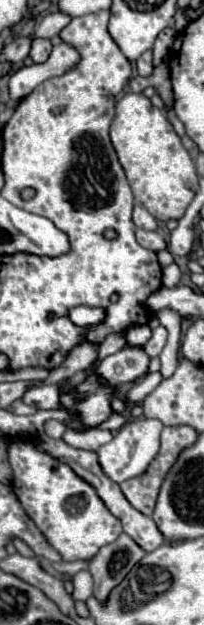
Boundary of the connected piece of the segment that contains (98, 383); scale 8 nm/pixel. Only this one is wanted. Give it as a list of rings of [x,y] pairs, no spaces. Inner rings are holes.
[[[89,374],[77,386],[77,390],[73,390],[71,394],[61,394],[61,404],[67,410],[77,412],[85,428],[95,428],[113,414],[109,400],[115,388],[105,384],[105,380],[97,378],[95,374]],[[75,398],[81,398],[81,402],[75,402]]]

